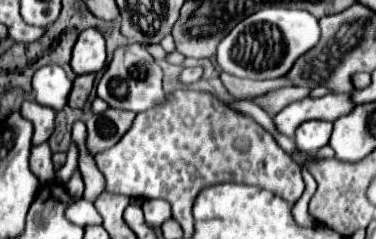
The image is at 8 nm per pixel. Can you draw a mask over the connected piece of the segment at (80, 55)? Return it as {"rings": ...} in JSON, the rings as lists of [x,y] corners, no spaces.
{"rings":[[[85,29],[75,47],[73,47],[73,59],[71,69],[77,75],[85,73],[97,73],[105,67],[105,39],[97,29]]]}

